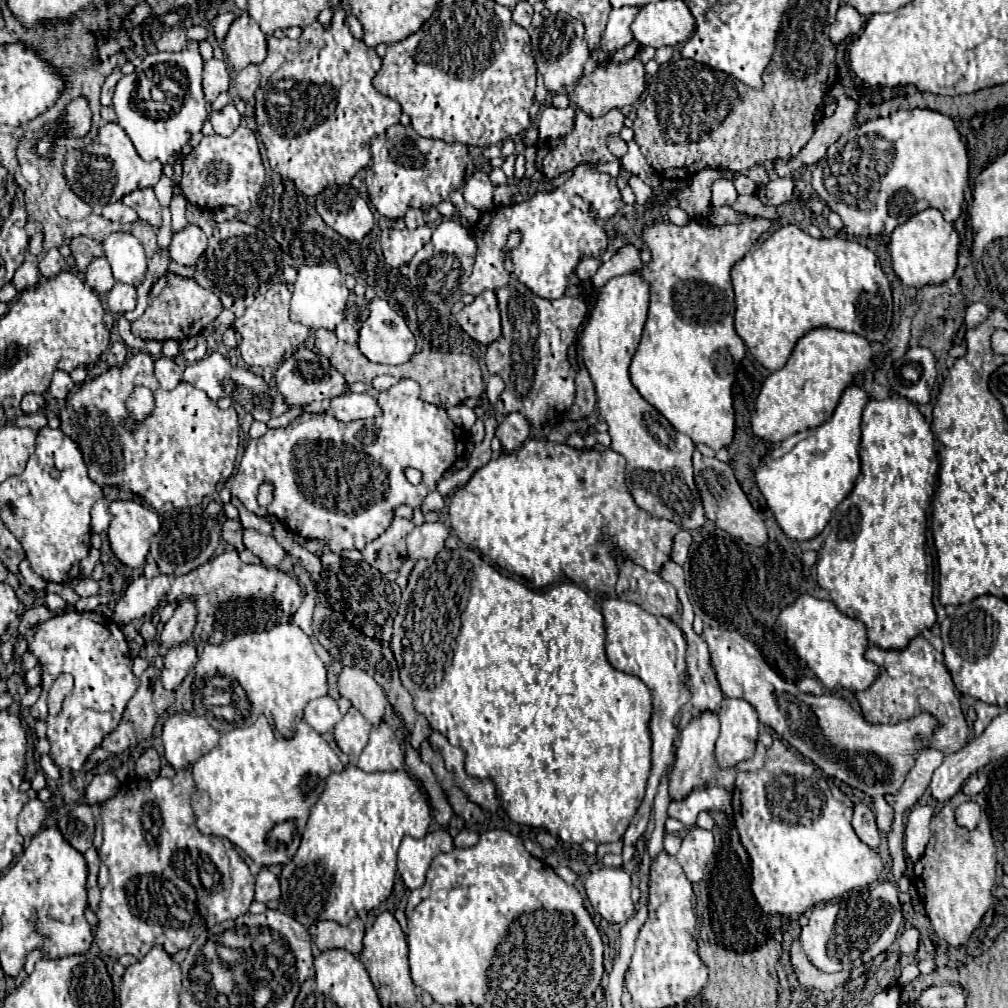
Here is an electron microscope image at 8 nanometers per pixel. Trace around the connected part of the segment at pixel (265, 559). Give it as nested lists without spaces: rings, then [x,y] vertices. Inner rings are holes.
[[[242,531],[244,533],[244,547],[250,549],[266,567],[278,567],[286,555],[286,551],[276,543],[274,537],[260,535],[256,531]]]

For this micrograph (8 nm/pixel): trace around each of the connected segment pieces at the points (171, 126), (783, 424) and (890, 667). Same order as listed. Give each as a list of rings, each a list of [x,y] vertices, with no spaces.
[[[188,41],[186,49],[180,53],[166,53],[166,67],[168,69],[182,69],[182,81],[186,85],[184,93],[186,99],[182,103],[182,107],[168,119],[150,119],[146,117],[138,107],[136,107],[136,89],[138,89],[138,71],[134,71],[132,75],[124,75],[124,79],[118,81],[116,91],[114,91],[114,111],[118,115],[118,125],[128,133],[128,137],[132,139],[138,155],[144,161],[162,161],[162,163],[170,163],[172,157],[190,141],[190,137],[194,133],[198,133],[202,129],[202,123],[208,119],[208,103],[204,99],[202,93],[202,55],[198,49],[198,41]]]
[[[816,327],[816,329],[808,331],[804,337],[798,339],[788,363],[782,369],[770,373],[768,379],[764,381],[760,395],[756,399],[756,411],[752,417],[754,435],[778,445],[782,439],[786,439],[794,433],[822,425],[824,421],[828,421],[832,417],[832,411],[834,411],[842,391],[850,383],[862,383],[862,377],[870,365],[872,365],[872,349],[864,337],[860,337],[856,333],[830,329],[830,327]]]
[[[922,635],[914,637],[906,649],[880,649],[878,645],[870,643],[866,659],[880,667],[880,675],[874,685],[856,693],[862,715],[870,723],[898,723],[910,719],[916,713],[928,711],[942,723],[942,727],[932,737],[932,747],[940,749],[942,753],[954,753],[964,747],[968,739],[968,725],[954,695],[954,683],[948,669],[944,667],[942,653],[938,653]]]

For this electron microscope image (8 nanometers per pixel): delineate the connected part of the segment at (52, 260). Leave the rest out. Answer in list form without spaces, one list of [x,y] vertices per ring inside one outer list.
[[[50,249],[44,259],[38,263],[38,269],[42,273],[42,277],[54,277],[58,275],[62,269],[66,267],[66,259],[60,255],[58,249]]]

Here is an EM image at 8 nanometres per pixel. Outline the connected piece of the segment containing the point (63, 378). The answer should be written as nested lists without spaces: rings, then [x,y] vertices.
[[[56,371],[54,377],[52,377],[52,383],[50,383],[48,393],[50,393],[56,401],[66,401],[66,397],[70,395],[72,389],[74,389],[74,383],[72,383],[70,375],[64,373],[64,371]]]

